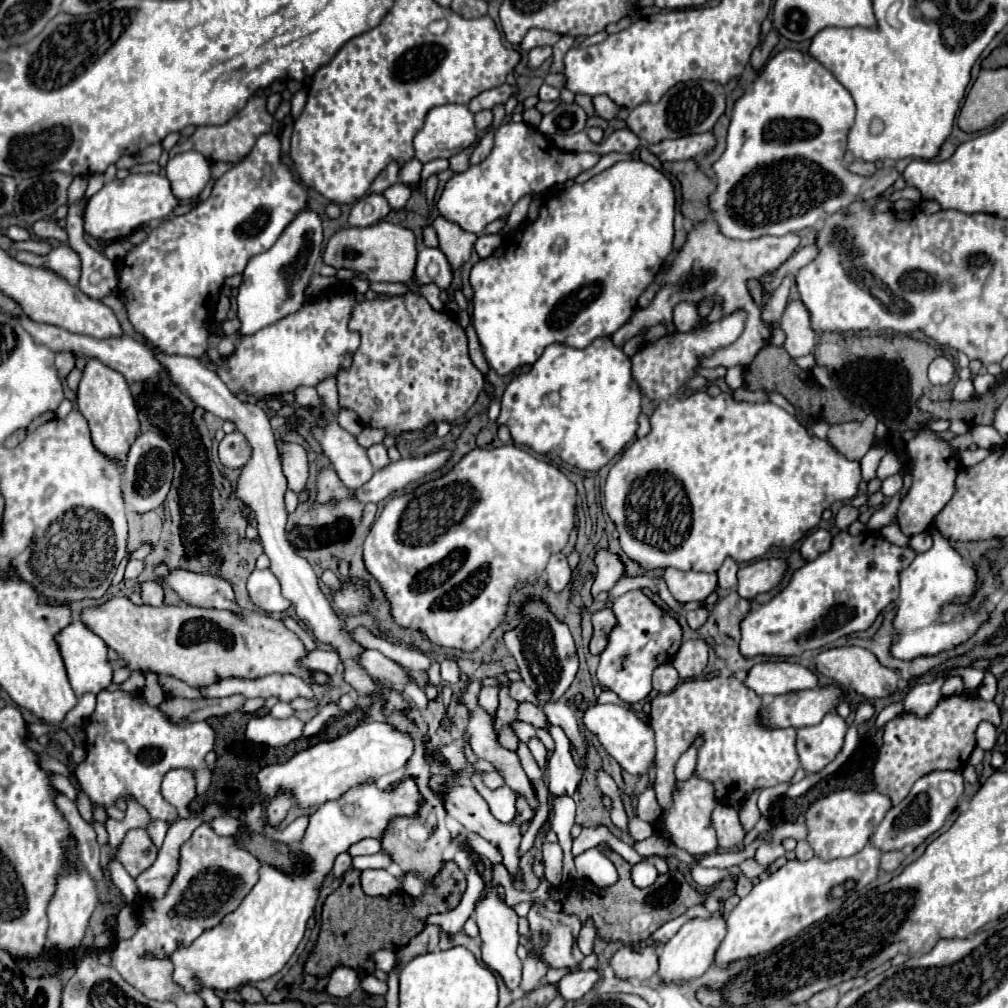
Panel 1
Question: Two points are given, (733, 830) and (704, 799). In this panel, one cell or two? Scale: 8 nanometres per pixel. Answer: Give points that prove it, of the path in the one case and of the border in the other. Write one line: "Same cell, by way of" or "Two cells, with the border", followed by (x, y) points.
Two cells, with the border (718, 850), (719, 844), (717, 839), (716, 828), (714, 828), (714, 823), (712, 820), (712, 814), (715, 812), (715, 809), (721, 803)

